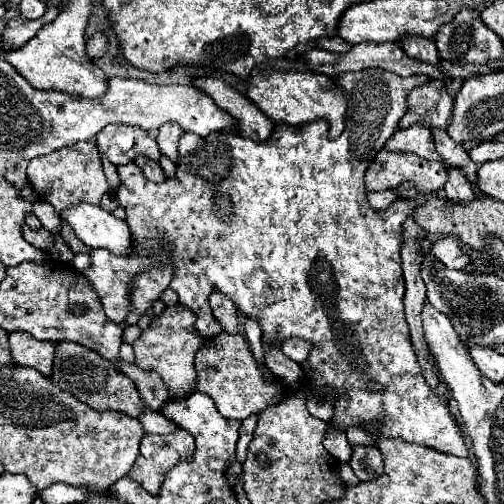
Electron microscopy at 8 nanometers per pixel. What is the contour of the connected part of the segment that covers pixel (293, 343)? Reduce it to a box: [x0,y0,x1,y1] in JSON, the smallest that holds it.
[282,339,312,363]

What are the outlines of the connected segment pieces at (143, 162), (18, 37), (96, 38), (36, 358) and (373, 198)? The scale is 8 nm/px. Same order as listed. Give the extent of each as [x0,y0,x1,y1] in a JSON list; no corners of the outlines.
[[134,157,166,183],[2,7,58,49],[86,31,108,59],[10,333,54,375],[368,189,398,209]]

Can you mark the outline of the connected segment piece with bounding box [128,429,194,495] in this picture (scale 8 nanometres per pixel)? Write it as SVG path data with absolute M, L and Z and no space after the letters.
M176 429L170 435L144 435L144 439L140 443L140 455L138 455L132 471L128 473L128 477L138 481L150 495L158 495L166 471L170 467L174 467L178 461L192 457L192 451L194 451L194 437L184 429Z

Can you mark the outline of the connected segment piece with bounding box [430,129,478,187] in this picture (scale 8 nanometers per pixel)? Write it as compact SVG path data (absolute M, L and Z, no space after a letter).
M430 129L434 135L434 143L436 143L436 151L442 155L444 161L448 161L452 167L460 167L466 171L472 187L476 187L478 179L476 179L476 165L472 163L472 159L468 157L468 153L464 151L464 147L456 141L452 141L448 137L448 133L444 129Z

